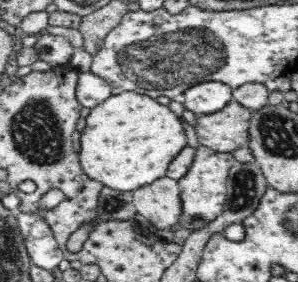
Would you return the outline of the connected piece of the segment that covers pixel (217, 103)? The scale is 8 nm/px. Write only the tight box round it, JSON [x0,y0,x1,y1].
[180,81,232,115]

